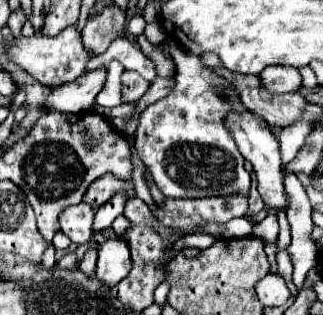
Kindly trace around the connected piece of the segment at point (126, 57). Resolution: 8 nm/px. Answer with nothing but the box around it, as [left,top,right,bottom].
[84,37,156,83]

